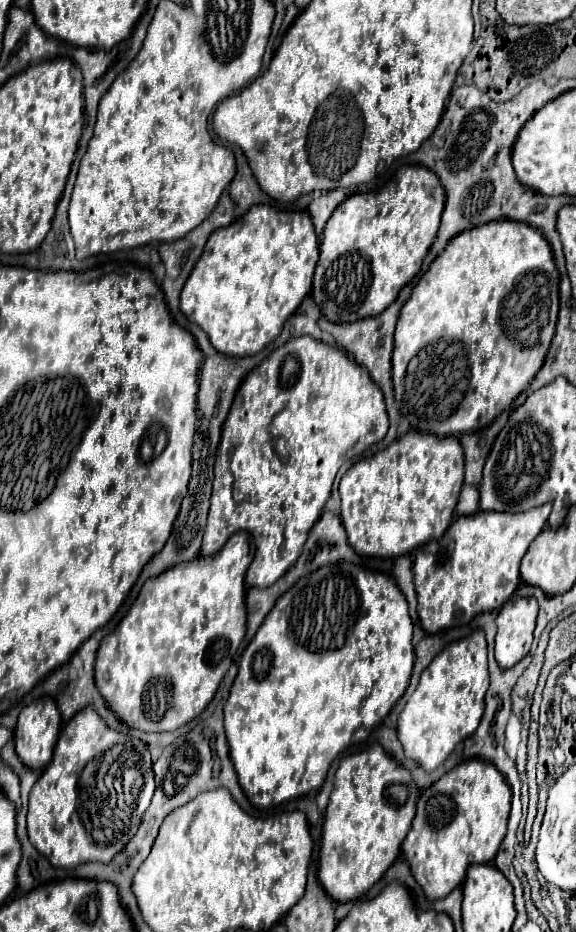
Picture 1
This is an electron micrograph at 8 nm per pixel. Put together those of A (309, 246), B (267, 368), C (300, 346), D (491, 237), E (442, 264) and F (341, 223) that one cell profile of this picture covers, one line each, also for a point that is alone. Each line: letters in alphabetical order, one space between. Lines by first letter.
A
B C
D E
F

